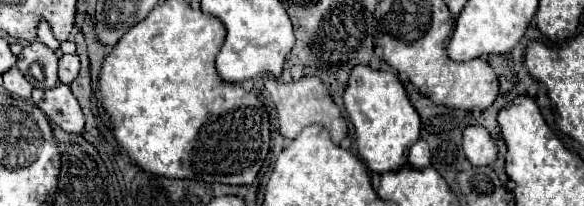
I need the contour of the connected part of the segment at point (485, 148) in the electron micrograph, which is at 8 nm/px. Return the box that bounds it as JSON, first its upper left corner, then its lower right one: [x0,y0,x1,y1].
[463,125,497,165]

